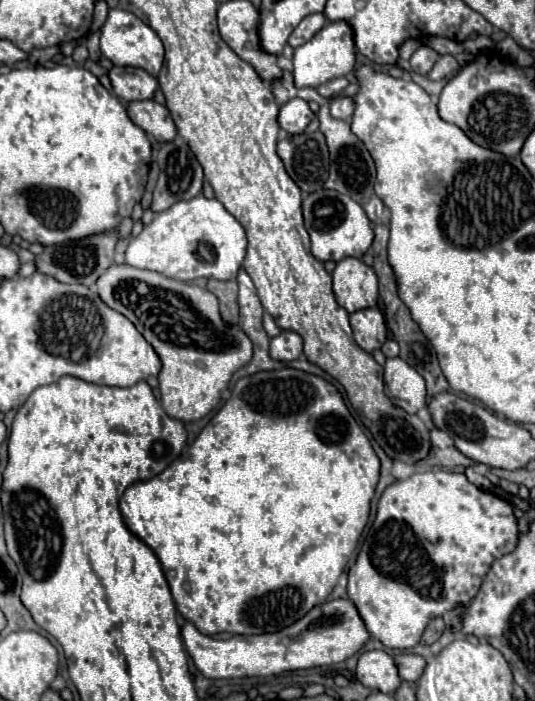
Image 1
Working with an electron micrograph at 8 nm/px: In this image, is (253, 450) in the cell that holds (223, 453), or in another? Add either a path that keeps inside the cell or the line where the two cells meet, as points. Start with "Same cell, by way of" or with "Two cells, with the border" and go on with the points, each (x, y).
Same cell, by way of (236, 451)

